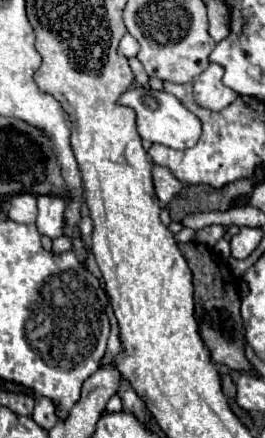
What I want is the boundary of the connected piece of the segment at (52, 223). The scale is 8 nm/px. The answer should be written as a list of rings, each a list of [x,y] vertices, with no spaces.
[[[39,196],[37,198],[39,214],[37,214],[37,230],[45,236],[59,238],[63,234],[63,212],[65,212],[65,200],[59,196]]]

